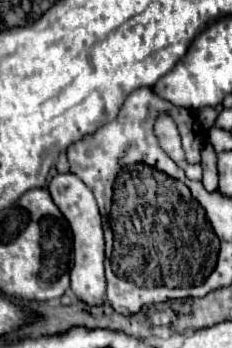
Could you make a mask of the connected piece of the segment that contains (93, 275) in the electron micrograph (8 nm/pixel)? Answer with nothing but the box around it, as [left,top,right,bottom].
[48,172,106,306]

